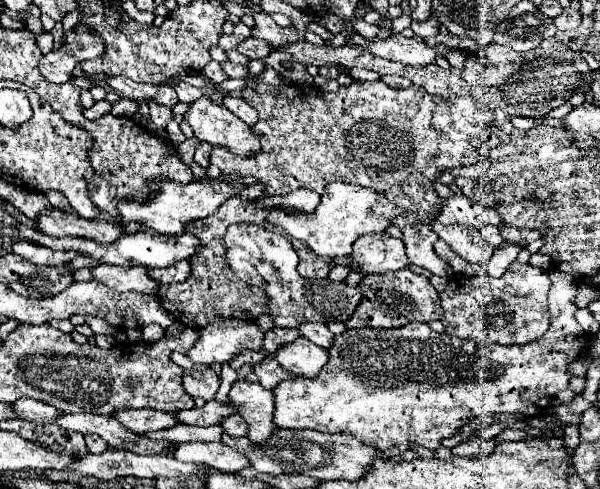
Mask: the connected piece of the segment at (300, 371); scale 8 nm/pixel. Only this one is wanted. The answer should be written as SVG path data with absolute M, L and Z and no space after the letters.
M305 336L297 338L293 346L285 346L285 350L277 350L277 362L285 366L285 370L293 372L301 378L317 378L321 368L329 362L329 350L313 344Z

